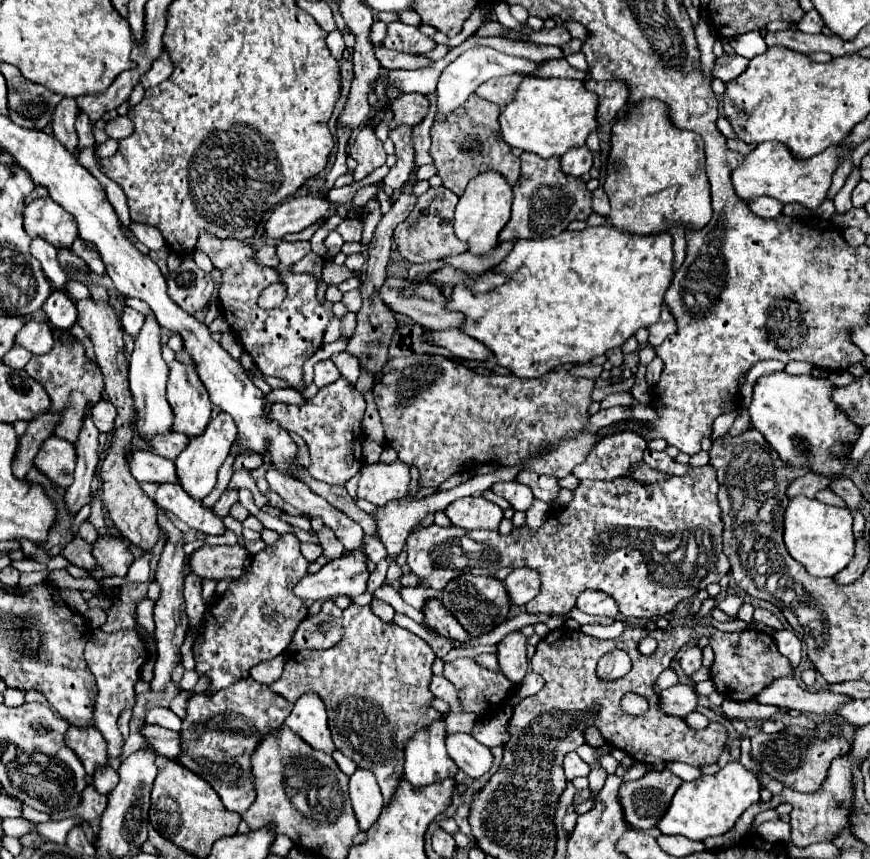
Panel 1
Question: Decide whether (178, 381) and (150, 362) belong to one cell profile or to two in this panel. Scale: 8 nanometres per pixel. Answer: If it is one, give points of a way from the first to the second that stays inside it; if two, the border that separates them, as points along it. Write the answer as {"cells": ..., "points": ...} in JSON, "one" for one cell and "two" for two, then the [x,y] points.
{"cells":"two","points":[[168,365],[169,376],[168,383],[166,386],[166,398],[169,402],[172,411],[172,426],[170,426],[171,432]]}

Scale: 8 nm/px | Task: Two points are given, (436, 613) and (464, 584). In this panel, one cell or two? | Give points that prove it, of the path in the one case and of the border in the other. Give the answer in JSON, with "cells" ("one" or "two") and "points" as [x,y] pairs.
{"cells":"two","points":[[440,598],[442,604],[455,616],[455,619],[457,619],[457,621],[461,624],[461,627],[465,629],[465,631],[470,635],[471,639]]}

